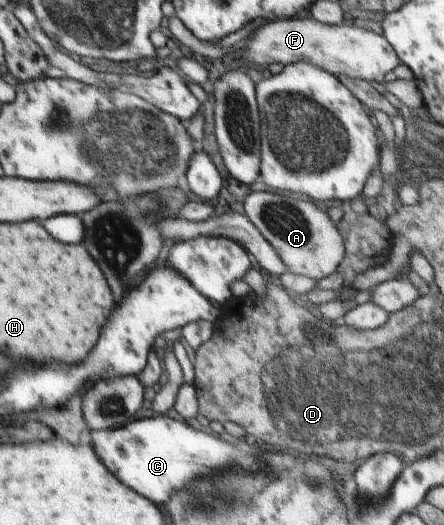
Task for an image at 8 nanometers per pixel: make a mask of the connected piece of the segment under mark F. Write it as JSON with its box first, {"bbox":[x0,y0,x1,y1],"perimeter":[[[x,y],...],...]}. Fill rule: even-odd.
{"bbox":[242,17,402,83],"perimeter":[[[312,17],[266,21],[246,43],[244,49],[246,53],[242,59],[253,63],[253,67],[268,68],[272,63],[285,66],[305,61],[335,76],[346,75],[352,79],[381,83],[384,82],[384,75],[402,62],[383,33],[366,31],[352,25],[328,25]]]}

